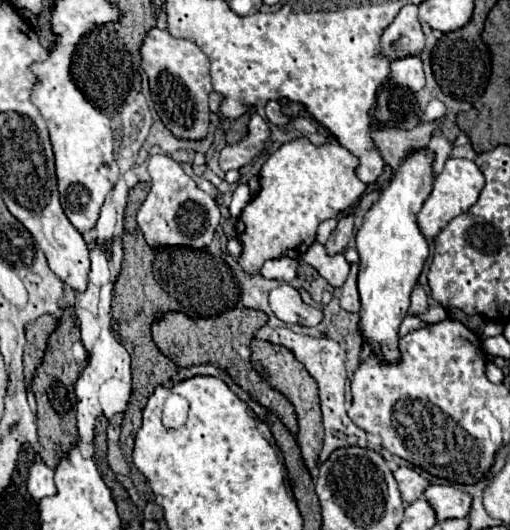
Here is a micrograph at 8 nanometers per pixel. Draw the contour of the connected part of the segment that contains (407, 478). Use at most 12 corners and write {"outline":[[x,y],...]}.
{"outline":[[413,468],[393,472],[401,500],[411,504],[423,498],[429,482]]}

